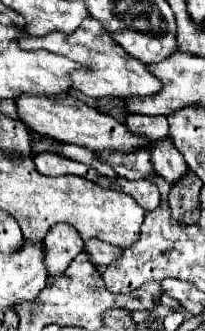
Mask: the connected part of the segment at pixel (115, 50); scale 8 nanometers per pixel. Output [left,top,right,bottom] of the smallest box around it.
[16,17,160,97]

